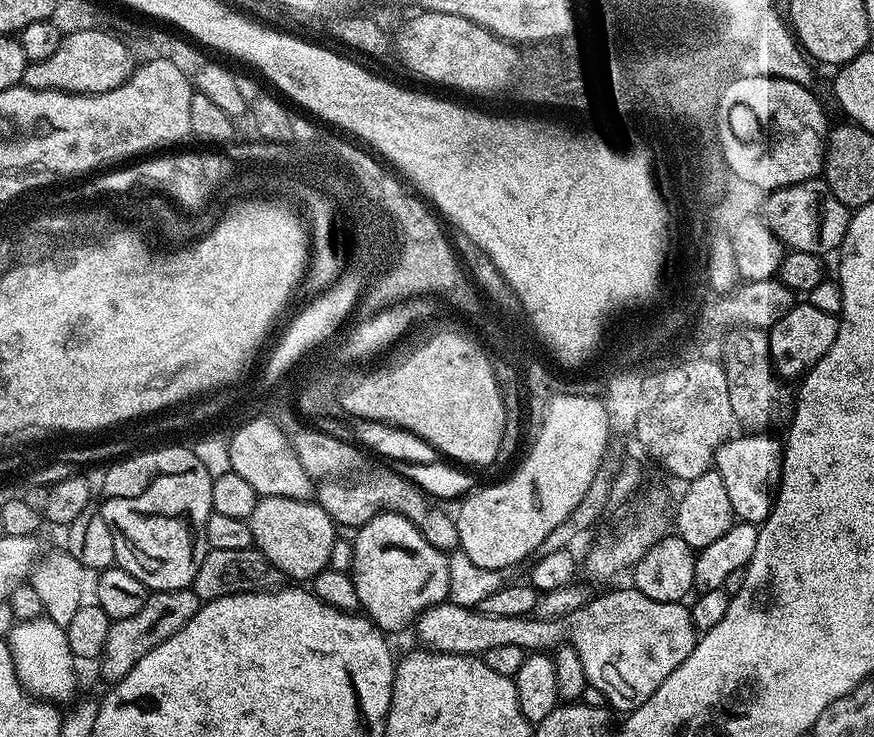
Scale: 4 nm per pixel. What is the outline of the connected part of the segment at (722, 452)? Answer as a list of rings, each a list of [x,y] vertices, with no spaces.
[[[733,435],[724,441],[716,452],[714,461],[714,471],[722,474],[722,482],[726,486],[726,495],[730,497],[730,506],[734,510],[736,520],[746,523],[761,525],[768,519],[768,511],[772,508],[774,499],[773,493],[768,493],[768,487],[773,487],[777,479],[780,462],[782,459],[782,444],[779,439],[775,440],[772,436],[739,436]]]

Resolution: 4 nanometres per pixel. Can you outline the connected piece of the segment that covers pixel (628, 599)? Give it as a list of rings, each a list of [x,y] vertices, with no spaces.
[[[635,586],[616,588],[605,596],[596,596],[589,599],[578,610],[571,612],[566,618],[570,643],[578,650],[578,658],[582,658],[582,670],[586,670],[586,678],[590,684],[598,686],[602,694],[606,694],[609,705],[613,709],[621,708],[621,713],[634,711],[694,650],[698,633],[692,625],[692,615],[683,603],[654,602],[646,598]]]

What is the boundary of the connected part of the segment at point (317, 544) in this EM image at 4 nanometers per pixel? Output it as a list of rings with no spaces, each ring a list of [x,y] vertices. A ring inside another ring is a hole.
[[[262,496],[257,499],[254,514],[247,521],[256,551],[289,581],[311,582],[328,567],[330,550],[334,550],[334,542],[338,539],[338,526],[320,504],[311,499]]]

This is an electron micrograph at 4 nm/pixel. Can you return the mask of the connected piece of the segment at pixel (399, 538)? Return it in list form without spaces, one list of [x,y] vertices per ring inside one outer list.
[[[379,512],[374,518],[370,518],[370,522],[366,522],[361,528],[355,529],[352,549],[354,550],[354,562],[352,563],[350,575],[354,582],[354,590],[358,590],[358,602],[360,603],[363,615],[371,620],[381,632],[385,634],[400,632],[407,624],[409,627],[425,609],[433,608],[435,604],[442,604],[448,600],[448,583],[450,582],[450,574],[448,573],[449,557],[442,550],[430,546],[430,542],[426,542],[426,538],[422,538],[418,526],[414,526],[414,522],[407,520],[402,514],[397,512]]]

